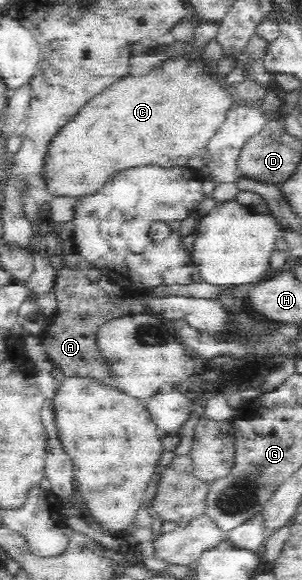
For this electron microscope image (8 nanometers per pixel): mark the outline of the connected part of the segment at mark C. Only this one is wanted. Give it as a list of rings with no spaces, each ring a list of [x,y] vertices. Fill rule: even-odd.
[[[172,58],[165,60],[140,78],[122,78],[98,96],[86,102],[54,136],[41,172],[46,193],[53,198],[76,199],[92,197],[102,186],[114,178],[118,170],[156,166],[159,168],[187,167],[190,158],[206,148],[224,122],[226,111],[234,107],[232,89],[222,87],[220,81],[204,70],[195,60]]]

